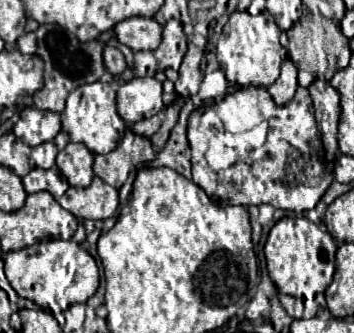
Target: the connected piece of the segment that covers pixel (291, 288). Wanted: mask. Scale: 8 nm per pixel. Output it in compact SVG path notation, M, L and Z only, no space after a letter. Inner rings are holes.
M281 218L269 232L265 244L267 270L281 294L289 294L299 300L313 298L327 290L335 274L337 244L329 232L323 232L307 218Z

